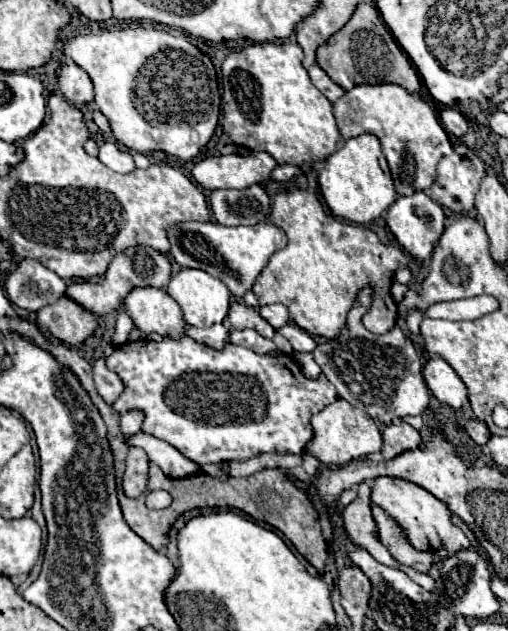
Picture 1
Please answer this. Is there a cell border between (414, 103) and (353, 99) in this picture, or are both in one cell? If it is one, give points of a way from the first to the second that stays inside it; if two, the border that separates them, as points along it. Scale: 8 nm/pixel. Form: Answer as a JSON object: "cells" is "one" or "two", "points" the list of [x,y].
{"cells":"one","points":[[392,101],[355,93]]}

